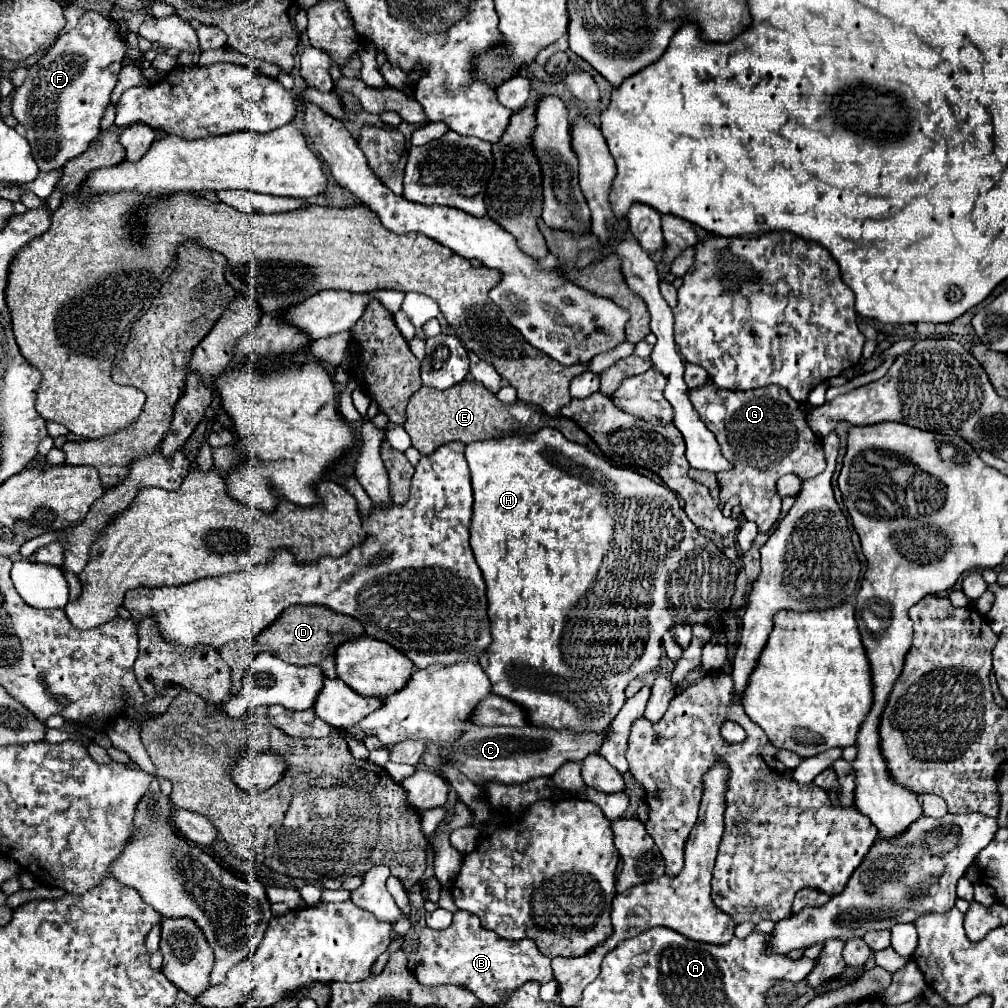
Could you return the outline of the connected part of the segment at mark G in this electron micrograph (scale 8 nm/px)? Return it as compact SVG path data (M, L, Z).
M706 384L702 388L694 388L688 392L700 420L706 424L708 430L714 432L722 454L728 462L732 462L730 470L718 472L716 480L720 486L720 500L730 502L738 500L742 514L746 520L754 522L758 526L758 532L766 534L774 526L774 522L780 516L780 496L776 492L776 482L788 472L794 472L798 478L814 478L824 468L824 452L822 452L822 440L808 428L806 424L806 412L802 406L780 386L764 386L756 390L744 390L744 392L732 392L716 388L714 384Z

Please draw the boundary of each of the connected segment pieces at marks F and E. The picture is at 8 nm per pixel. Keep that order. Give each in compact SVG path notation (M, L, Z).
M86 12L76 28L62 34L54 42L54 46L36 64L28 68L24 84L14 92L12 116L28 130L26 140L32 146L36 162L42 162L42 172L62 168L68 160L86 152L90 142L100 134L100 120L106 112L106 106L110 104L110 94L116 86L122 60L126 58L128 50L126 32L118 30L120 24L116 20L110 20L98 12Z
M464 380L448 390L420 388L408 402L404 430L412 438L412 446L420 454L432 454L438 446L448 442L478 442L490 438L502 438L516 432L516 420L508 414L508 406L500 402L480 382Z

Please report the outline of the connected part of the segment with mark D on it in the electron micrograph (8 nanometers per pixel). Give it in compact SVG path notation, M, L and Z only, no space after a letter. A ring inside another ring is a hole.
M292 606L286 608L282 612L282 616L270 624L260 636L258 640L250 646L250 642L246 640L236 640L230 642L226 646L222 646L218 650L220 658L232 668L232 688L230 688L230 696L238 694L240 690L240 680L238 680L238 666L242 662L248 662L248 652L252 652L256 656L256 652L260 652L262 648L266 648L268 652L280 656L282 660L296 664L296 666L320 666L322 674L326 678L336 678L336 664L334 664L334 656L336 656L336 648L342 646L344 642L358 638L364 634L364 626L350 616L338 614L330 608L324 606Z

